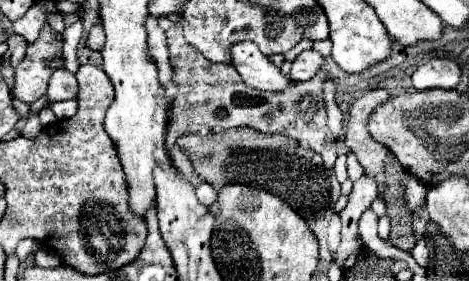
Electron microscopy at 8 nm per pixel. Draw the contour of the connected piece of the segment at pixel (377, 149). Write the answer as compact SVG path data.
M370 90L362 94L352 106L350 106L350 118L346 124L346 146L350 152L356 154L360 166L364 168L364 174L372 176L378 182L378 196L384 198L386 188L386 176L384 176L384 160L388 156L388 148L384 144L372 140L366 120L372 112L372 108L380 106L384 100L388 100L386 90Z

